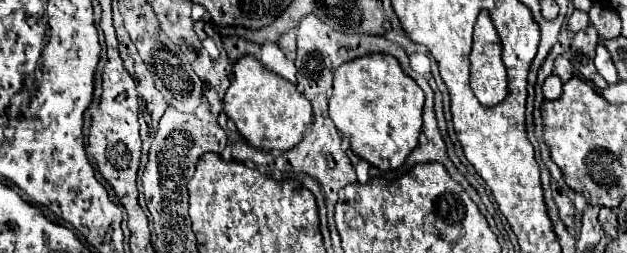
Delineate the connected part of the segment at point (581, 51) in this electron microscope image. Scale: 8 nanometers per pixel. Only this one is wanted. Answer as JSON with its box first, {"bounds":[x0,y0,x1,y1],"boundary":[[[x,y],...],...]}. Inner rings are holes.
{"bounds":[571,24,607,90],"boundary":[[[589,24],[585,30],[575,34],[571,40],[571,64],[585,80],[589,80],[599,90],[603,90],[607,86],[607,82],[603,82],[603,78],[599,78],[599,72],[595,70],[595,64],[593,64],[597,44],[599,44],[599,34]]]}

